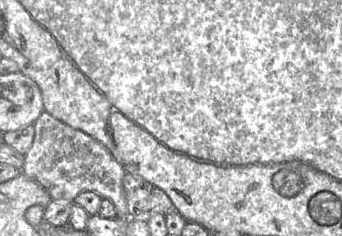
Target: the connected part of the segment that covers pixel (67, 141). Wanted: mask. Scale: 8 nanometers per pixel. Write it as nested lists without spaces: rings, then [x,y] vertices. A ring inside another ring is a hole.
[[[45,111],[33,125],[35,127],[34,140],[31,148],[24,155],[23,174],[44,187],[51,200],[74,202],[76,196],[81,192],[95,192],[102,199],[109,199],[114,204],[116,218],[129,220],[122,185],[126,171],[100,142]]]

